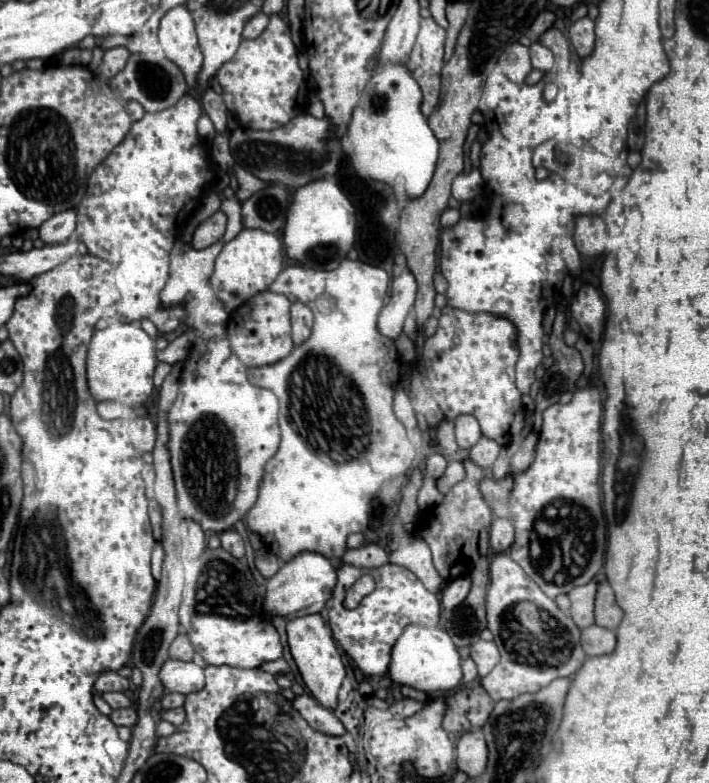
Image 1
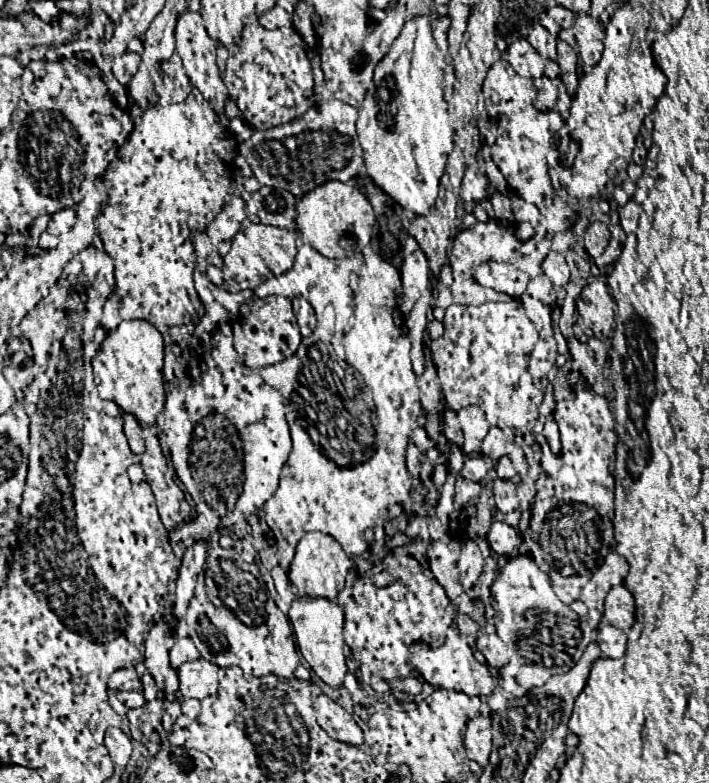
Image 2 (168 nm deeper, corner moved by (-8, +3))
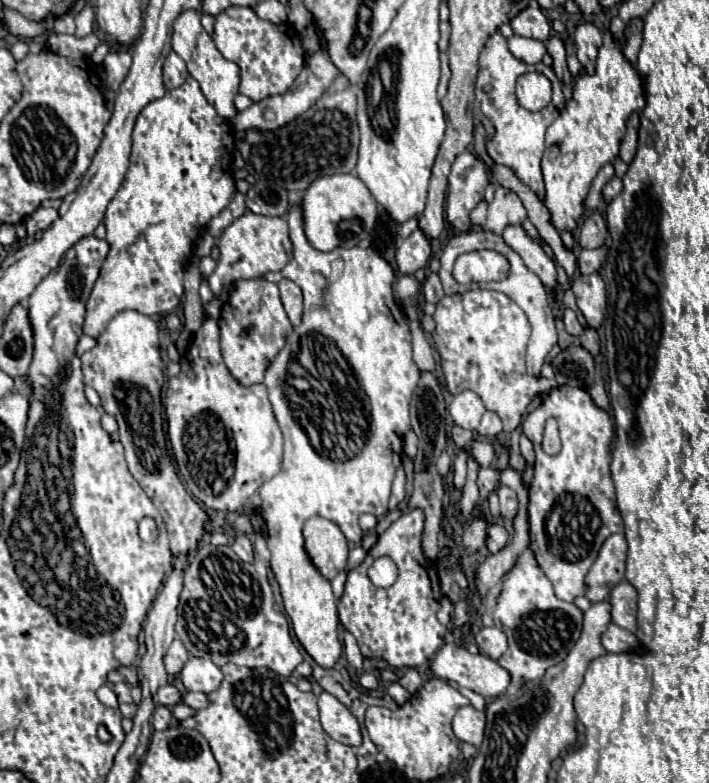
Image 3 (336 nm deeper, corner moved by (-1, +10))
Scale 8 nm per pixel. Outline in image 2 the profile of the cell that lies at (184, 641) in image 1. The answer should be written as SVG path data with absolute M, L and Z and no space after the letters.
M181 637L181 639L175 641L173 649L169 651L169 657L171 657L171 665L177 669L179 665L183 665L187 661L199 659L199 651L195 649L195 645L189 637Z

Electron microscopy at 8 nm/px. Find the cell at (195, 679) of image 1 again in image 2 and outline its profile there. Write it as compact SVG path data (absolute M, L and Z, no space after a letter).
M205 659L183 663L179 667L181 695L185 699L189 699L189 697L205 699L205 697L213 695L217 691L217 687L219 687L217 671L219 671L219 667L205 661Z

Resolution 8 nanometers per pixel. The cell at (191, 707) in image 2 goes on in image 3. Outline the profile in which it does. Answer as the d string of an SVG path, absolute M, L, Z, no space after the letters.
M186 692L186 694L182 696L182 702L184 702L186 706L198 710L198 708L204 708L204 706L208 704L208 698L206 698L206 694L202 694L202 692Z

